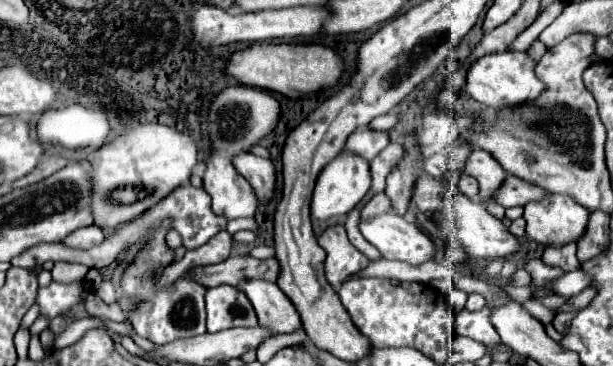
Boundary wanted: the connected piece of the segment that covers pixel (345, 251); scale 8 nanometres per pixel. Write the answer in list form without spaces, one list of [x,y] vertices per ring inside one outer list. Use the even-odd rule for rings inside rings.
[[[343,224],[329,226],[317,238],[317,242],[327,252],[325,276],[335,290],[339,290],[341,282],[347,280],[347,276],[363,270],[369,264],[369,260],[353,244],[349,244]]]

